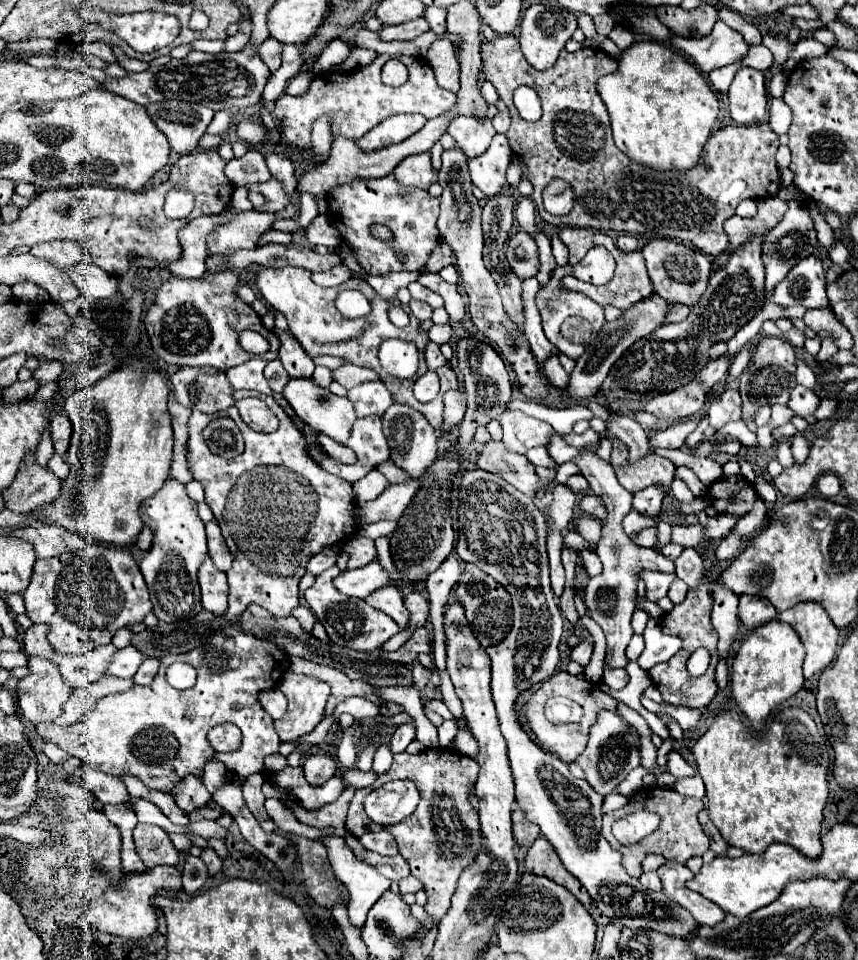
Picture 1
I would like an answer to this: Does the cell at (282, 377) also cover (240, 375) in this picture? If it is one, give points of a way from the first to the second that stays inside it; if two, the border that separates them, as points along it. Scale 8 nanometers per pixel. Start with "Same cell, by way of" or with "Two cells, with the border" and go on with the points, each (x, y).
Two cells, with the border (267, 361), (265, 367), (265, 377), (273, 392)

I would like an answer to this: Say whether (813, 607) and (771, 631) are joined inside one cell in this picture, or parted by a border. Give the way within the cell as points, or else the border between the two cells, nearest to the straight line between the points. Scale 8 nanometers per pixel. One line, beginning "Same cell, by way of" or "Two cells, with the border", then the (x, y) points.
Two cells, with the border (777, 617), (778, 620), (791, 624), (798, 631), (804, 643), (806, 655), (803, 663), (803, 675), (806, 680)

